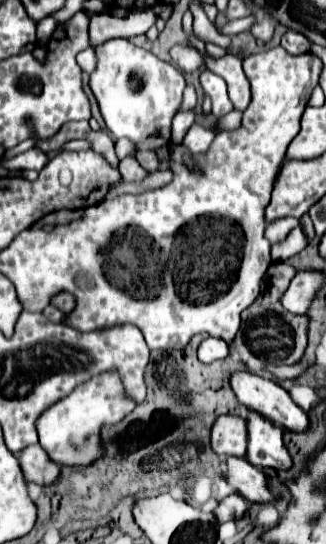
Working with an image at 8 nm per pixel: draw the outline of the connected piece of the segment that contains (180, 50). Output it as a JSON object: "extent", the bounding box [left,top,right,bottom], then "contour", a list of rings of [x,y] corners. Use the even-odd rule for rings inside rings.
{"extent":[170,45,204,73],"contour":[[[176,45],[176,47],[172,47],[170,49],[170,57],[172,57],[174,63],[178,63],[180,69],[184,69],[188,73],[194,71],[194,69],[198,69],[204,63],[202,53],[198,49],[188,47],[188,45]]]}

